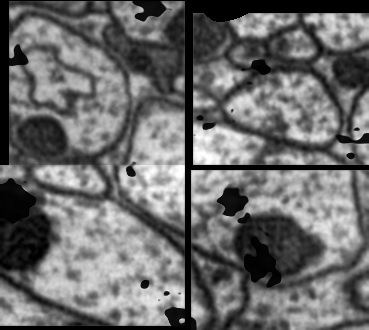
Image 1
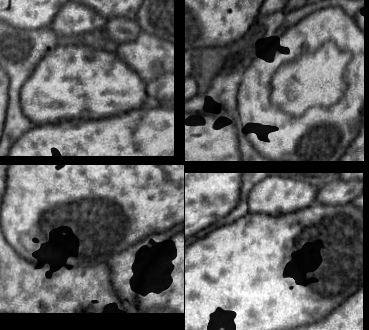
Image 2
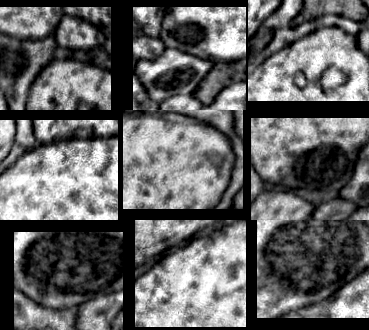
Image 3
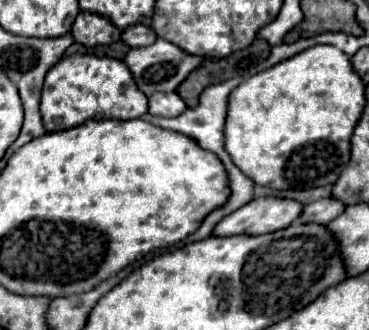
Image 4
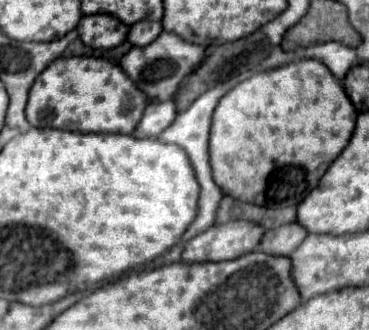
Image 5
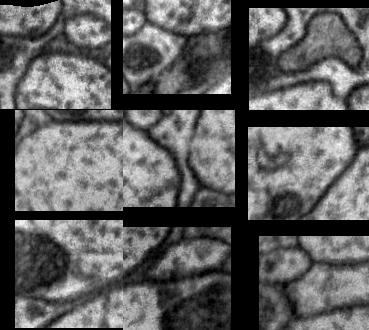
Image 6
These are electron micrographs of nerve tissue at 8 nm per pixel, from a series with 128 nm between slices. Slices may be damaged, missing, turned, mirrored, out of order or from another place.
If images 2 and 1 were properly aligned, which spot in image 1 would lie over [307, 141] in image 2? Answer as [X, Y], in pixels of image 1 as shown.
[61, 142]

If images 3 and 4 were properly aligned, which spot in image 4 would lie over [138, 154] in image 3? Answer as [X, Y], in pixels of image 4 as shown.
[144, 160]

